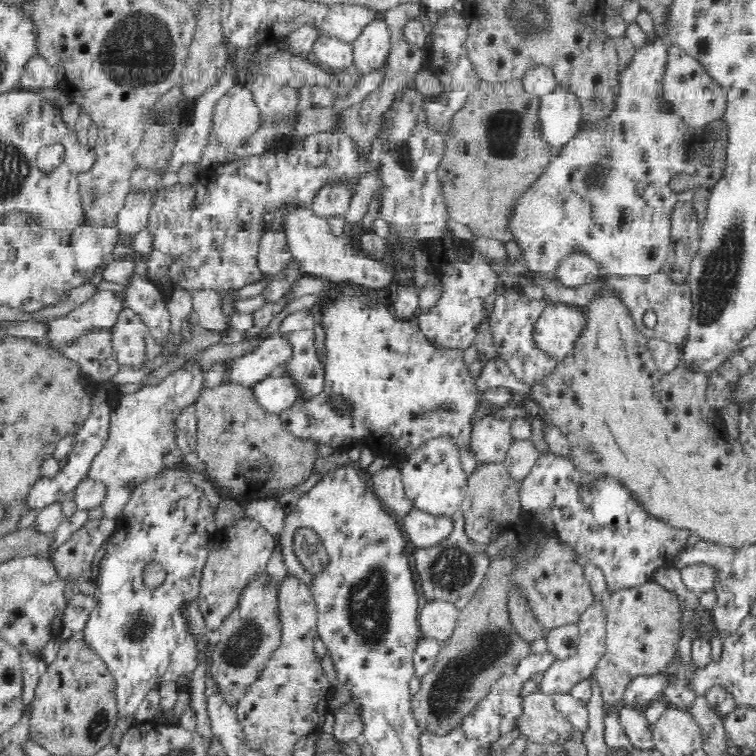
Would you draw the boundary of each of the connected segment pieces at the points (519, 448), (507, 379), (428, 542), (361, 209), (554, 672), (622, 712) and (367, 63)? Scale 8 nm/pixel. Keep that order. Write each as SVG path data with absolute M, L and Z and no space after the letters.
M513 439L503 461L511 480L521 485L524 482L524 478L529 476L529 472L536 464L539 455L540 453L532 440Z
M499 356L486 362L486 366L482 368L482 374L478 380L476 380L476 386L480 389L480 392L486 391L488 388L500 388L504 387L512 392L512 388L516 388L514 392L516 394L530 394L532 385L520 384L520 381L516 379L508 362Z
M414 507L404 518L399 519L407 540L416 548L430 548L453 533L452 517L435 517Z
M368 173L355 188L355 193L351 198L349 209L345 214L346 236L350 237L356 233L356 228L362 223L368 207L372 201L374 188L380 184L380 175L378 173Z
M596 601L596 604L590 606L581 616L581 619L579 624L579 646L577 653L561 661L555 660L543 674L540 674L539 692L544 692L547 695L556 693L568 694L570 688L577 682L586 680L590 677L590 674L592 674L594 668L596 668L596 665L604 656L607 637L607 614L604 607Z
M619 705L619 721L624 727L632 746L639 750L655 750L656 744L652 740L651 727L643 709Z
M374 19L362 28L362 32L351 43L353 64L362 74L376 74L376 68L386 62L390 51L390 37L389 26L384 20Z

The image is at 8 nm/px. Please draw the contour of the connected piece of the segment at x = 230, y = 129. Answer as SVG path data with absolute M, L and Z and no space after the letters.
M236 84L222 97L213 116L214 141L225 148L242 148L261 128L261 110L248 85Z

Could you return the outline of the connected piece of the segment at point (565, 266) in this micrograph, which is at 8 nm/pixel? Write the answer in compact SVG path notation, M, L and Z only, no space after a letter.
M584 254L565 256L554 273L557 280L567 287L576 287L598 281L602 276L599 264Z

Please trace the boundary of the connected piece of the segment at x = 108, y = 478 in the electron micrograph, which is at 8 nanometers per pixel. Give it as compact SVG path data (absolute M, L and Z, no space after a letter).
M183 360L182 365L185 366L168 374L158 385L142 386L139 392L125 393L113 402L108 440L87 472L87 478L102 482L108 490L101 504L104 517L118 520L138 486L156 480L162 471L181 461L174 440L172 415L179 408L195 405L200 393L207 387L207 372L196 360Z

